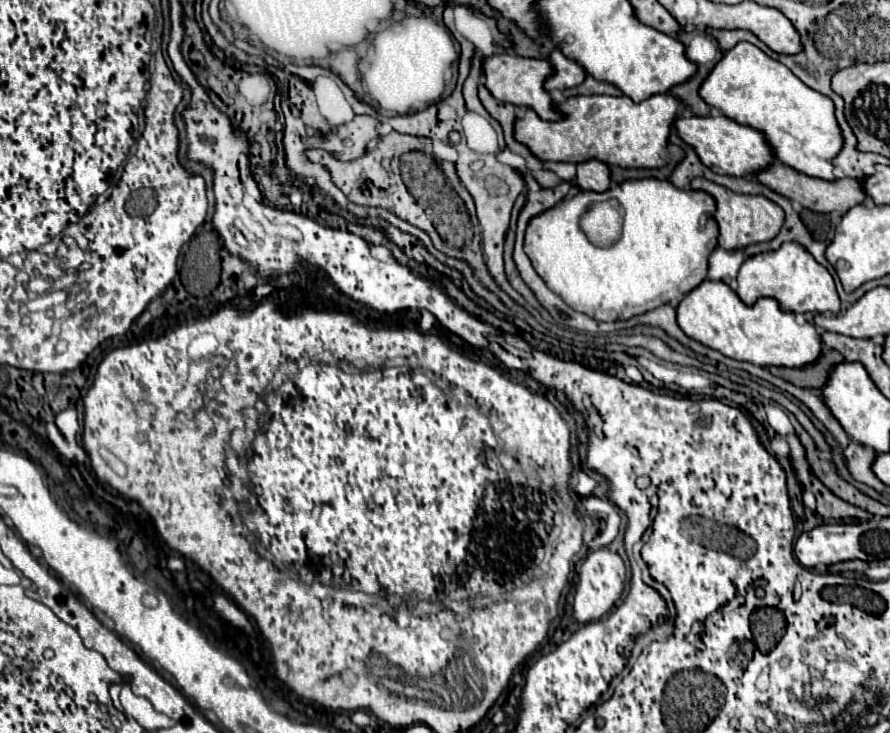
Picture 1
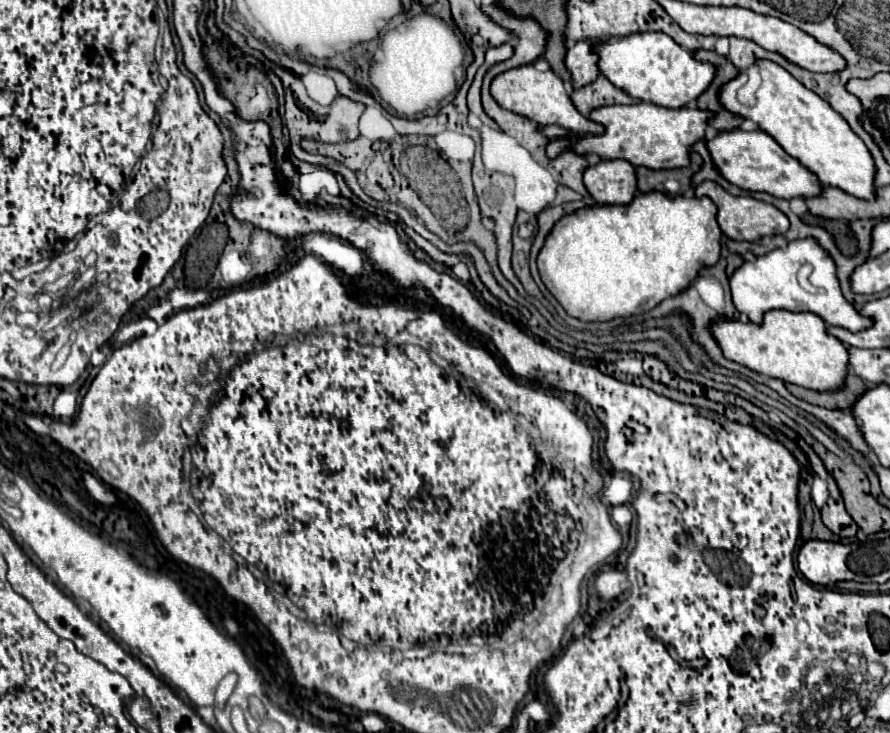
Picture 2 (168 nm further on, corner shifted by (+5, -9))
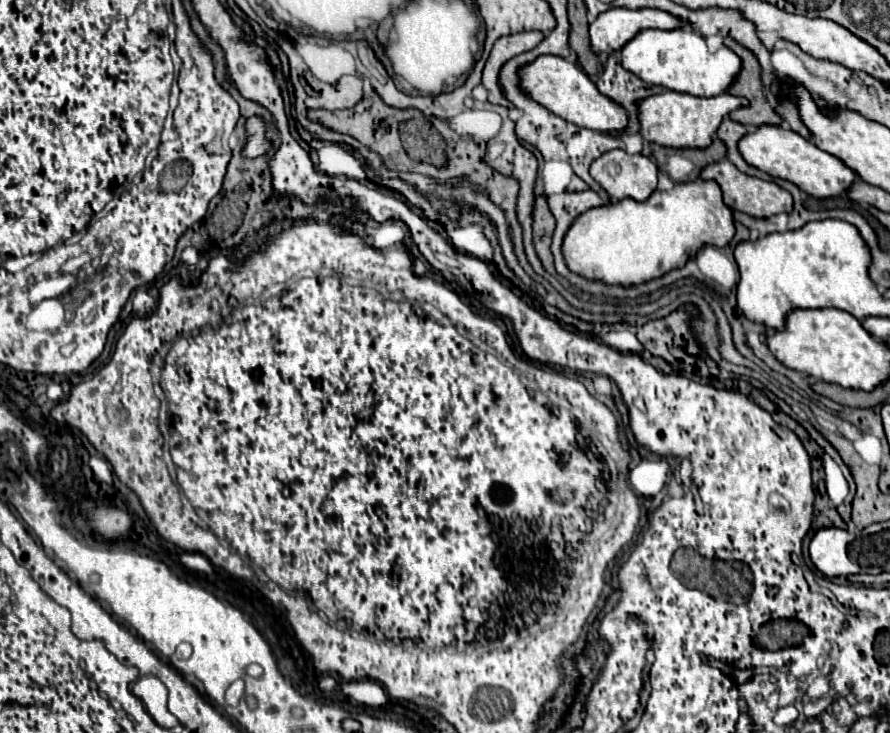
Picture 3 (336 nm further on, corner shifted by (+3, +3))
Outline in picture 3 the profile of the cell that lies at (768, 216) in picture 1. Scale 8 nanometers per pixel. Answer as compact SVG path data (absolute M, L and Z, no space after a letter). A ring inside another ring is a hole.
M728 158L706 166L702 170L700 178L702 180L714 180L714 182L718 182L720 188L722 188L722 192L724 192L724 202L732 210L740 210L740 212L746 212L746 214L756 216L756 218L768 218L768 216L784 212L784 204L786 204L786 212L792 212L792 196L790 196L788 190L780 188L776 182L768 182L768 180L762 180L762 178L748 176L748 174L740 172Z

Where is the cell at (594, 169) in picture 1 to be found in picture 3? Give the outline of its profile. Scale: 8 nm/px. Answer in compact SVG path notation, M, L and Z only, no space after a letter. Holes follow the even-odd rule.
M610 150L602 154L598 160L592 162L590 174L608 192L612 202L620 202L624 198L634 198L642 202L656 190L656 184L658 184L658 166L644 154L630 156L624 150Z

